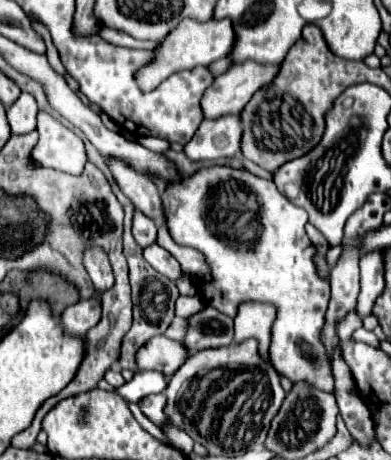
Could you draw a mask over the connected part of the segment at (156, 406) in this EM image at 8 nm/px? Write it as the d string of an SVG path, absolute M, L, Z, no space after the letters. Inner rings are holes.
M151 394L151 396L145 396L141 402L139 402L139 408L143 410L143 414L157 426L161 424L169 424L167 416L163 414L163 406L165 406L165 394Z

